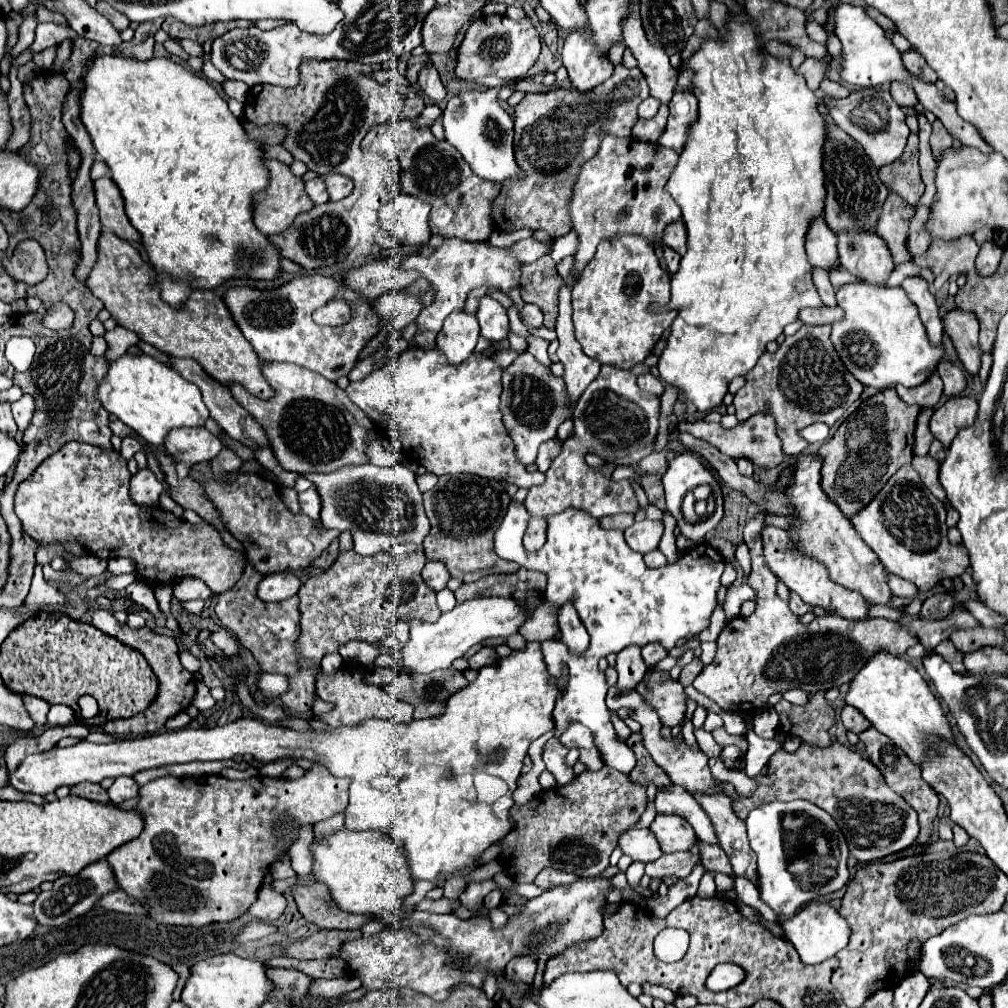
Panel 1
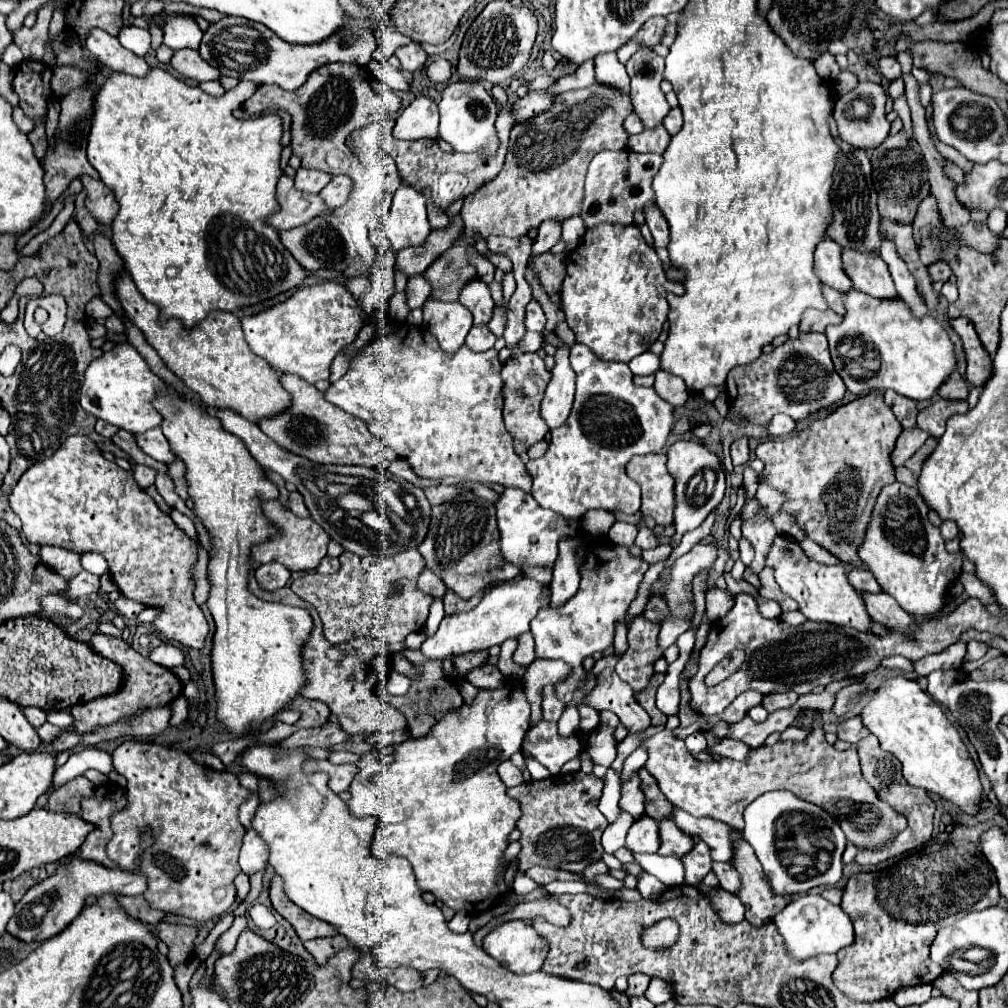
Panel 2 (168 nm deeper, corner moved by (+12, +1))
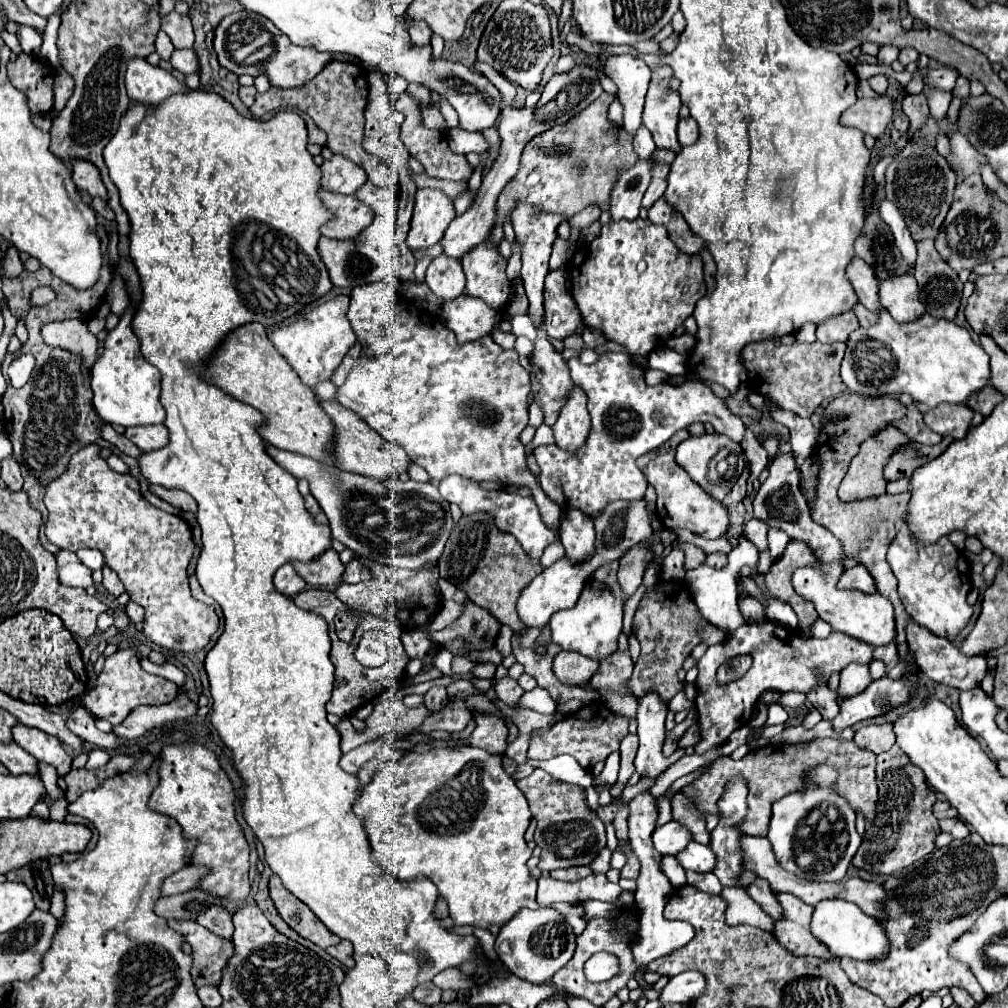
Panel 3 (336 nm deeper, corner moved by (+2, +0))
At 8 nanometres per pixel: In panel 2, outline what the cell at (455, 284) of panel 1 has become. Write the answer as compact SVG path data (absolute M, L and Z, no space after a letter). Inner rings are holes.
M546 220L538 228L538 238L534 240L532 254L548 252L560 240L560 236L562 236L562 222L558 222L558 220Z

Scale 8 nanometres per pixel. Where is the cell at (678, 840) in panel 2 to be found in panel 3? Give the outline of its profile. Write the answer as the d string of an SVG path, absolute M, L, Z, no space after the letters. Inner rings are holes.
M690 841L686 845L686 849L682 849L676 855L676 859L684 869L692 869L692 871L698 871L698 873L712 871L714 863L716 863L716 855L712 853L712 849L708 845L700 845L696 841Z

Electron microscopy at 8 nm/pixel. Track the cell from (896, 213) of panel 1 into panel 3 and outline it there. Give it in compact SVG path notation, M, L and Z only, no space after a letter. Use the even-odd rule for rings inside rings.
M932 239L918 241L916 247L918 261L914 277L920 287L920 301L930 315L952 321L962 299L962 283L958 273L944 265Z

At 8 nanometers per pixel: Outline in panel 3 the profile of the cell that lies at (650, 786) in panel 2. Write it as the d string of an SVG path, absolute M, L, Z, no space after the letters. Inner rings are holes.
M676 791L676 793L672 795L670 805L672 805L672 819L678 821L680 825L684 825L698 843L708 845L710 833L706 833L704 815L700 815L700 813L696 811L696 807L690 803L690 799L684 797L684 793Z

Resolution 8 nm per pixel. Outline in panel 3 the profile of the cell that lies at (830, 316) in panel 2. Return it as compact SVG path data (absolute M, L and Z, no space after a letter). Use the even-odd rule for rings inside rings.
M846 311L842 315L830 317L816 329L816 339L820 343L834 343L834 341L846 341L848 335L858 327L858 319L852 311Z

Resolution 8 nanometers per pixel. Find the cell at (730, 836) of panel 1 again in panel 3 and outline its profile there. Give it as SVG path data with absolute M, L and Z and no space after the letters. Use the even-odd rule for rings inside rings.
M776 893L776 897L784 907L784 917L780 921L774 921L772 935L776 937L776 941L780 941L782 947L796 955L816 955L826 959L832 957L828 949L810 933L808 925L812 917L812 907L804 905L804 901L788 893Z

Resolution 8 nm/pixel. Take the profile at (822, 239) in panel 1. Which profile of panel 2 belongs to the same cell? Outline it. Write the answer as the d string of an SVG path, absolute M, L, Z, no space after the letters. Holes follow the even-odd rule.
M824 240L816 248L816 264L814 270L818 278L826 284L836 288L838 292L850 292L852 280L848 278L844 266L842 266L842 246L834 244L834 240Z

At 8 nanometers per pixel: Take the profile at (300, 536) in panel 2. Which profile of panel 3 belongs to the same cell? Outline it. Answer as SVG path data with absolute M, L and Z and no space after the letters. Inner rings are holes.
M334 549L324 551L320 557L302 563L302 561L290 561L296 569L296 573L314 587L336 587L340 583L340 575L344 571L342 561L338 559L338 553Z

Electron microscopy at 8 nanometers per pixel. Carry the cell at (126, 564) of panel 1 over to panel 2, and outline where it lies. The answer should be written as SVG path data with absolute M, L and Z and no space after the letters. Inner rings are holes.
M84 552L80 554L80 562L82 562L82 568L90 574L96 574L96 576L102 576L108 572L108 564L104 560L104 556L96 554L96 552Z

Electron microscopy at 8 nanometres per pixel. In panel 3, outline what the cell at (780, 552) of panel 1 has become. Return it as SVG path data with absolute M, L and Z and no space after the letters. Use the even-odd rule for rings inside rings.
M832 561L832 565L824 565L824 563L806 565L806 567L794 569L792 585L800 597L814 603L818 617L822 621L826 621L834 631L848 633L860 641L866 641L872 647L888 645L890 641L894 641L896 629L894 629L892 603L886 597L882 597L880 593L868 595L868 593L860 593L856 589L838 589L836 585L838 585L838 579L842 573L844 573L842 563L834 563L834 561Z

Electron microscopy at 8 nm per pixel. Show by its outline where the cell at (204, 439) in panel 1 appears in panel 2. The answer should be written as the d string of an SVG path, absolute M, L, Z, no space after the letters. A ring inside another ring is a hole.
M152 428L148 432L142 432L142 434L136 434L136 444L148 454L152 456L154 460L158 462L172 462L174 460L174 454L170 450L170 444L166 440L166 436L162 434L160 428Z

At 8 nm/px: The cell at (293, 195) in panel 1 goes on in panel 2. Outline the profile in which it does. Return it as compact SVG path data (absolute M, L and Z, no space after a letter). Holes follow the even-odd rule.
M282 176L282 180L278 182L278 202L282 204L282 210L270 218L270 224L274 224L274 228L278 230L292 230L304 226L306 222L328 210L320 194L296 190L294 178L290 176Z

